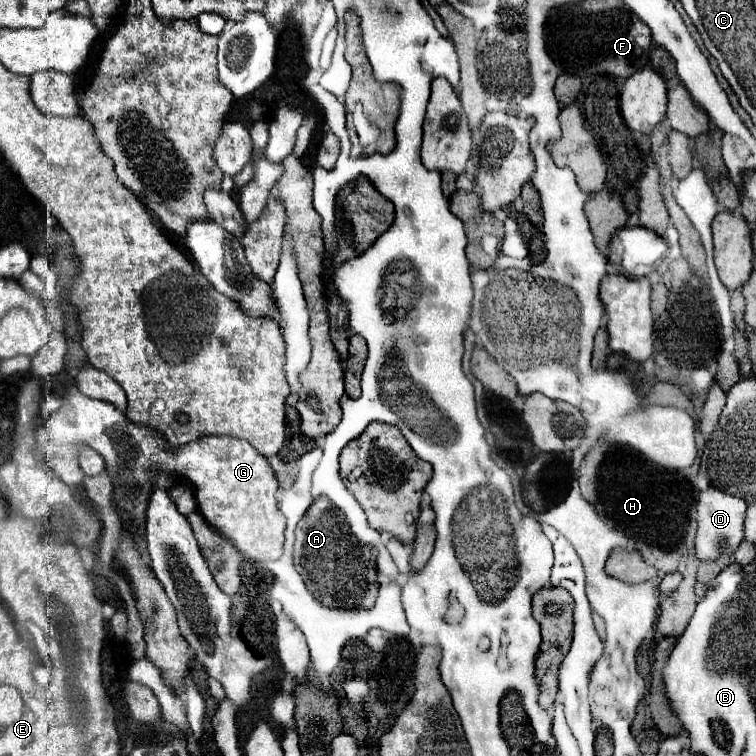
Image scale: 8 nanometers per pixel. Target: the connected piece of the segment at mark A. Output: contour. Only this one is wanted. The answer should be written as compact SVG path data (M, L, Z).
M326 497L316 499L296 527L294 565L304 577L306 587L324 605L370 609L376 603L380 591L376 581L376 549L356 541L344 515Z

